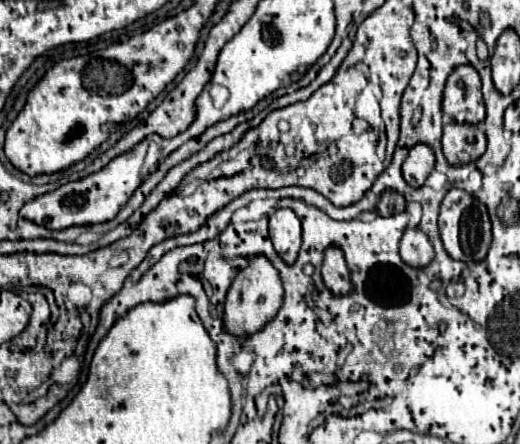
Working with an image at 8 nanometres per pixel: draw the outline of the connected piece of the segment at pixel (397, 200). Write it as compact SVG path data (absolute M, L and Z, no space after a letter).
M386 191L380 201L378 201L378 213L382 217L390 217L396 213L402 213L406 209L406 201L402 195L398 195L396 191Z

